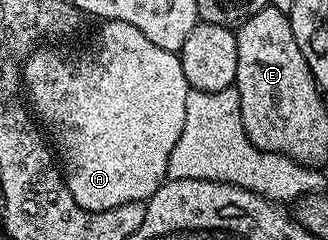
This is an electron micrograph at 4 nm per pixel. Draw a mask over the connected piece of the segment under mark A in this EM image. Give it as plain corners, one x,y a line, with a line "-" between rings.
107,20
101,27
90,48
82,53
39,46
22,66
25,99
33,115
50,127
49,139
60,157
68,190
89,212
145,202
164,183
172,146
176,146
180,130
184,130
186,99
192,90
184,78
179,53
160,50
156,42
148,42
128,22

